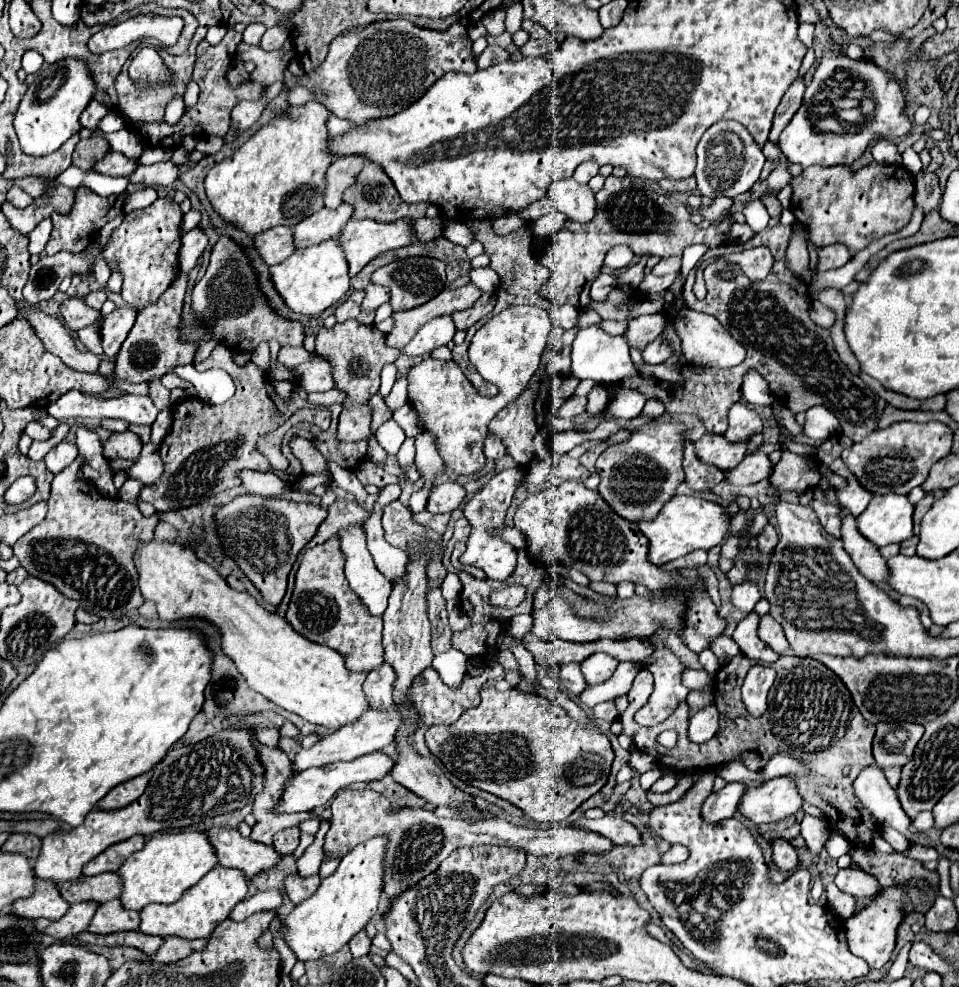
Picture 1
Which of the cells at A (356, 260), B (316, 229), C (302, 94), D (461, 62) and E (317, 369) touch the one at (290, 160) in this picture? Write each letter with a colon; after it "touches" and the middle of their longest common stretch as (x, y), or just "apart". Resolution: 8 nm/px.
A: apart
B: touches (307, 217)
C: touches (304, 103)
D: touches (324, 106)
E: apart

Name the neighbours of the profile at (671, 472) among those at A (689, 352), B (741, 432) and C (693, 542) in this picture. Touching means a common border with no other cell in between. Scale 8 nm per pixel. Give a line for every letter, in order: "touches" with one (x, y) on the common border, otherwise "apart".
A: apart
B: apart
C: touches (658, 511)

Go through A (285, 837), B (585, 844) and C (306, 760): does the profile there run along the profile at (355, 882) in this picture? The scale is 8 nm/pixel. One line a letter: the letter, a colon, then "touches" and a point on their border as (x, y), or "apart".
A: apart
B: touches (383, 859)
C: apart

